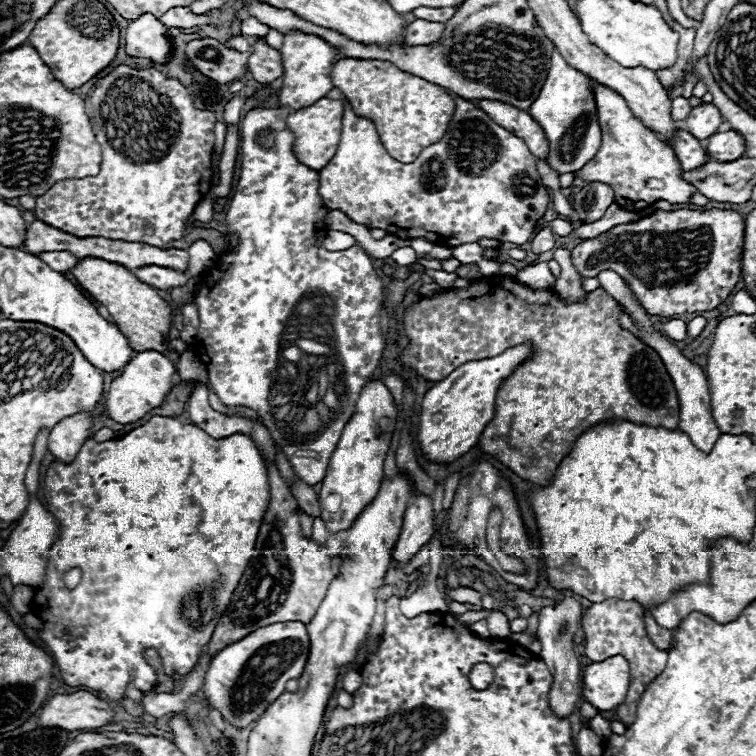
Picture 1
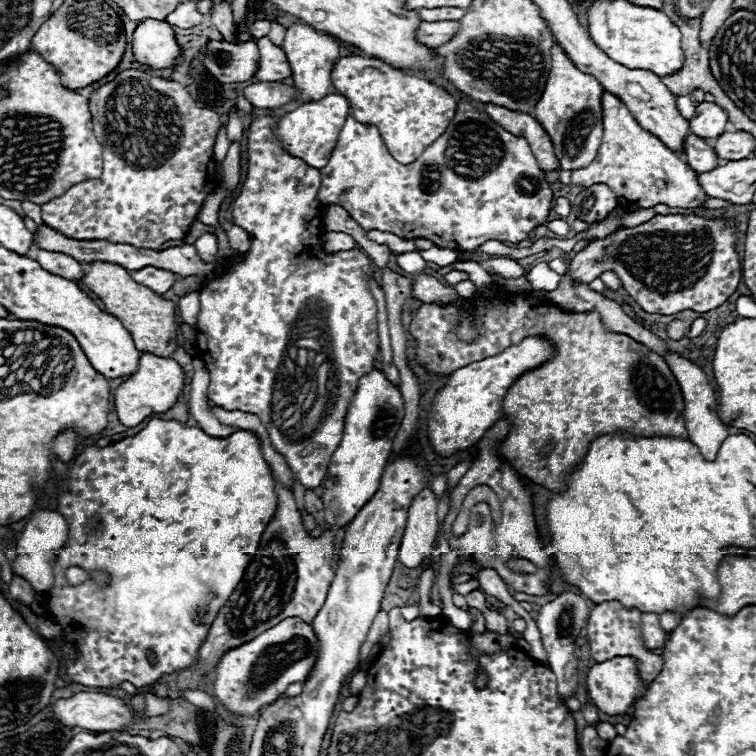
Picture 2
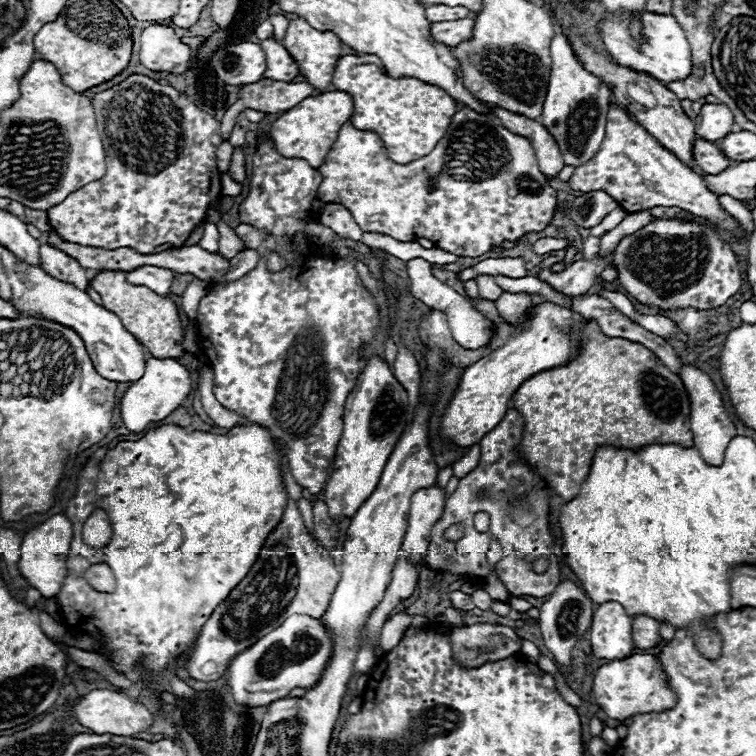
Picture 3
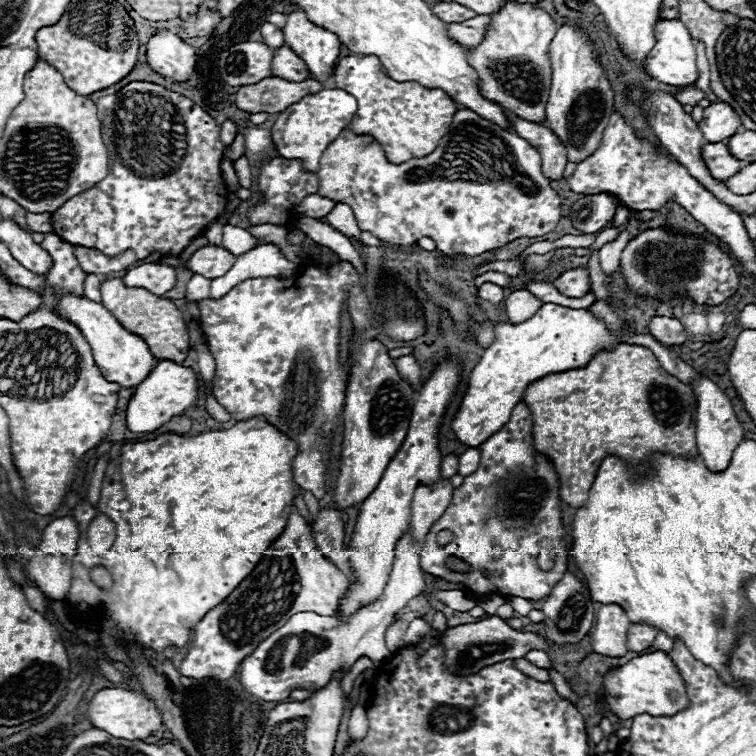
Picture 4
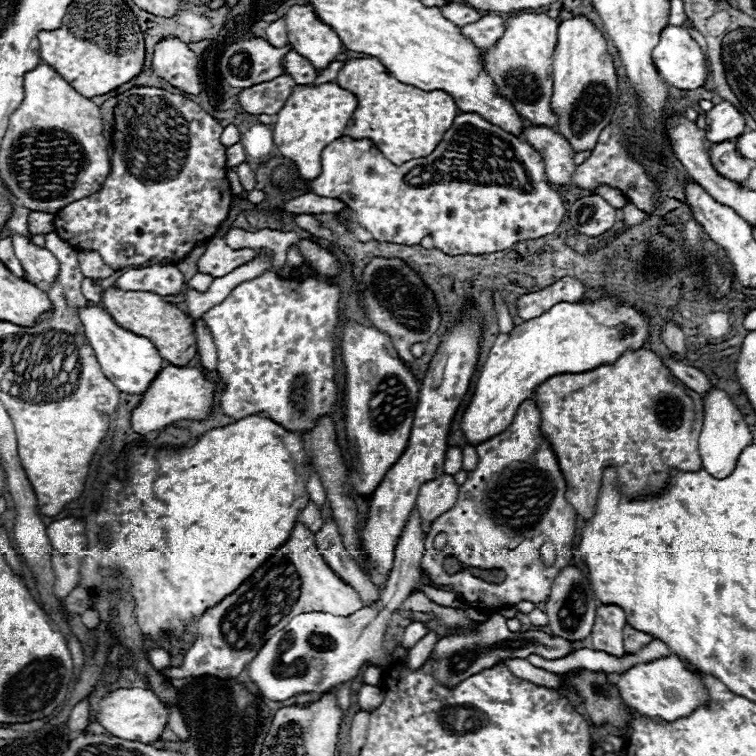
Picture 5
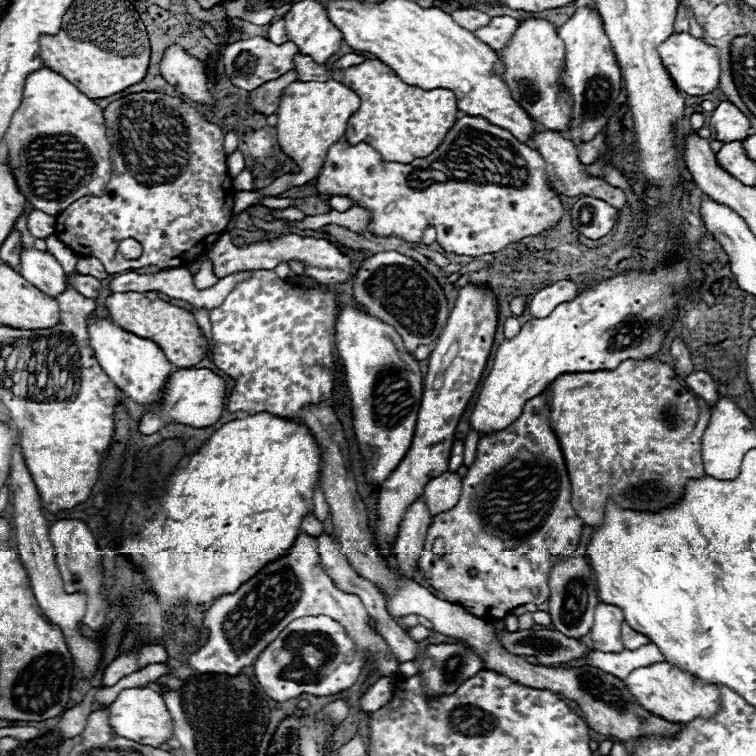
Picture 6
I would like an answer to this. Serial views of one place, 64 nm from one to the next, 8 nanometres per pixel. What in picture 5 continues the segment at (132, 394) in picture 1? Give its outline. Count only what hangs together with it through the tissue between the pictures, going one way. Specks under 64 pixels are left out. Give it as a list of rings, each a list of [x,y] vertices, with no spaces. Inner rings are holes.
[[[166,364],[160,368],[148,390],[142,394],[140,404],[132,410],[132,430],[138,434],[148,434],[154,430],[162,430],[164,426],[178,420],[202,420],[212,410],[212,396],[214,384],[204,378],[202,370]]]

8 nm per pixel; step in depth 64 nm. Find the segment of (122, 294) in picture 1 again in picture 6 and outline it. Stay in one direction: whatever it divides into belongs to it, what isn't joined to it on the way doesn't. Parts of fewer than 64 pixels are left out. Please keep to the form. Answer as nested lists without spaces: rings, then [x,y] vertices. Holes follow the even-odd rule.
[[[110,292],[106,298],[106,308],[110,312],[110,318],[124,328],[126,332],[132,332],[140,338],[148,338],[156,342],[164,356],[178,368],[192,368],[204,358],[206,340],[200,334],[200,328],[194,320],[194,314],[188,310],[182,310],[178,306],[172,306],[158,298],[154,292]]]

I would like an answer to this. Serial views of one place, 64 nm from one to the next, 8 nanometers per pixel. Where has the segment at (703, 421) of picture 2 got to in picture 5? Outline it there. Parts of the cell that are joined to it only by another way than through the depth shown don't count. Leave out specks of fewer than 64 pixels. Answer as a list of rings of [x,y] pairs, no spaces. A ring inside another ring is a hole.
[[[710,388],[702,396],[702,400],[704,400],[704,422],[702,422],[702,432],[698,438],[698,450],[700,450],[702,466],[712,476],[724,478],[734,470],[742,448],[752,444],[752,434],[750,434],[748,424],[744,422],[742,414],[740,414],[740,410],[732,404],[732,400],[728,398],[726,392],[722,392],[718,388]]]

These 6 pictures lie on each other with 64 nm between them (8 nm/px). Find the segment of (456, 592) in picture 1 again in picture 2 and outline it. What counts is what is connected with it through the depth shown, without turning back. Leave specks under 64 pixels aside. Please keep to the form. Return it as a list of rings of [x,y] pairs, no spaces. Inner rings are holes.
[[[472,590],[470,594],[464,596],[464,600],[466,600],[472,608],[478,608],[478,610],[484,610],[484,608],[486,608],[486,596],[484,596],[480,590]]]

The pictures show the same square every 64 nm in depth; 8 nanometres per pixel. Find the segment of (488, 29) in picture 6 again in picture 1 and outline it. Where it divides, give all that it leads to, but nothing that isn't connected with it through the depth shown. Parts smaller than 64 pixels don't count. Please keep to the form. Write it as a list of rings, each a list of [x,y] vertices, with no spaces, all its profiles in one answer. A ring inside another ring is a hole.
[[[414,20],[406,26],[406,32],[404,32],[404,40],[406,44],[412,44],[412,46],[420,46],[420,44],[430,44],[430,42],[436,42],[440,38],[444,30],[444,24],[440,22],[426,22],[426,20]]]

